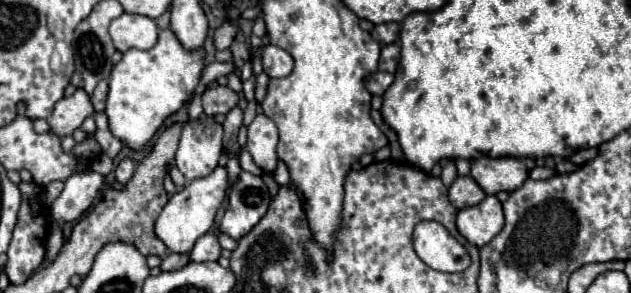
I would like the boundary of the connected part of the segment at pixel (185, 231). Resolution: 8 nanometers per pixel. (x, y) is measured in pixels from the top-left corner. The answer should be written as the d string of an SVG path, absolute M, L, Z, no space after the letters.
M216 167L214 173L204 179L194 179L190 185L186 185L182 191L168 199L168 203L164 205L162 213L156 219L156 235L172 253L190 253L196 239L210 231L214 215L226 197L226 189L228 189L226 167Z

